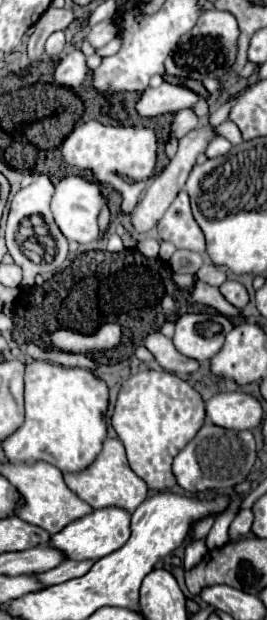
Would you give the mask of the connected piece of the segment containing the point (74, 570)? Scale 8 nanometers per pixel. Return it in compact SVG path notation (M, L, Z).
M63 560L59 566L47 570L47 572L41 572L41 574L35 574L35 578L39 582L43 582L45 586L51 586L51 584L59 584L59 582L65 582L65 580L71 580L71 578L77 578L79 574L85 574L89 568L91 568L91 560L83 560L83 562L75 562L75 560Z

